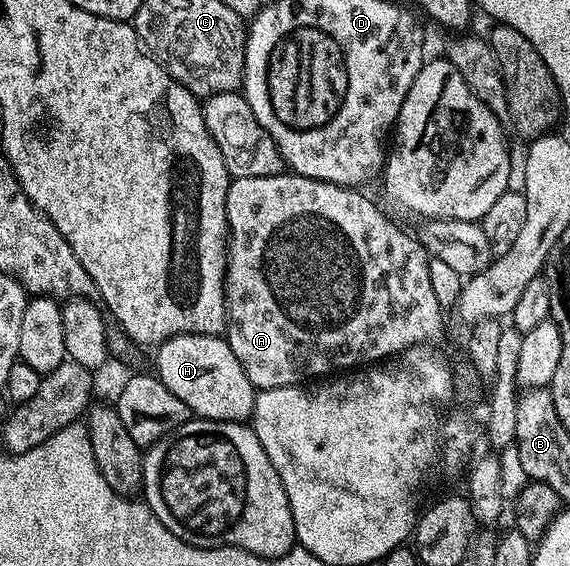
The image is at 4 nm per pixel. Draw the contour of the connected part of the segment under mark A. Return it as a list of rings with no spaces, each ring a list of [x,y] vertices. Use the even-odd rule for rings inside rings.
[[[281,172],[274,176],[246,176],[245,178],[232,178],[228,183],[228,191],[226,192],[226,220],[228,221],[228,240],[226,243],[226,261],[224,263],[224,303],[226,304],[226,340],[230,344],[230,352],[234,352],[234,356],[238,356],[238,364],[242,364],[242,372],[246,372],[246,376],[250,376],[250,384],[256,387],[257,391],[269,390],[270,388],[282,388],[283,386],[294,386],[303,383],[305,380],[315,379],[317,376],[328,376],[333,372],[343,371],[345,368],[360,368],[365,364],[376,364],[381,360],[387,360],[397,354],[404,353],[411,346],[419,346],[421,344],[435,343],[435,338],[444,330],[444,314],[445,311],[440,306],[438,299],[434,296],[433,285],[430,284],[430,255],[427,250],[420,244],[419,237],[407,234],[404,230],[399,230],[396,226],[391,226],[386,219],[380,215],[380,210],[367,198],[366,195],[360,194],[359,189],[351,186],[339,186],[338,184],[330,184],[322,180],[314,180],[307,178],[301,174],[291,172]]]

